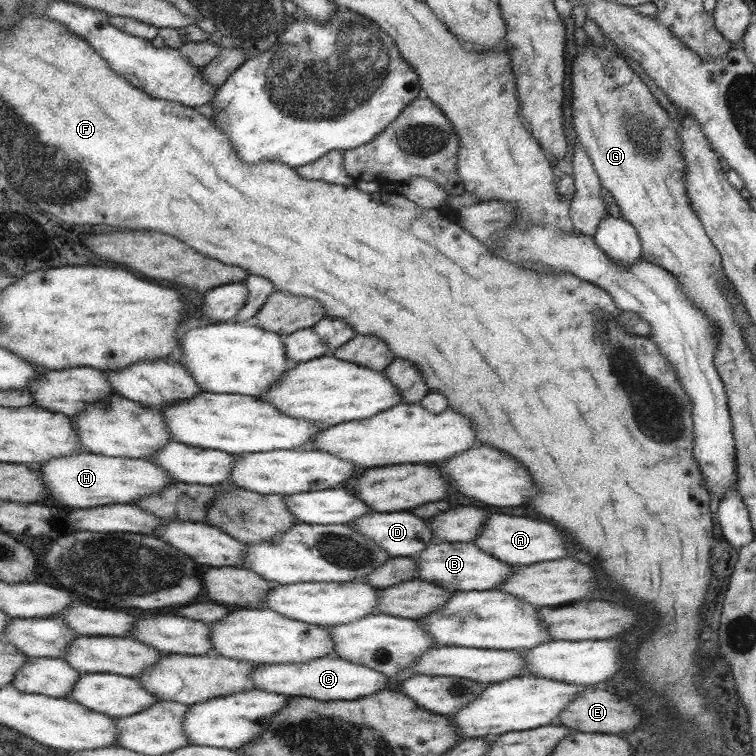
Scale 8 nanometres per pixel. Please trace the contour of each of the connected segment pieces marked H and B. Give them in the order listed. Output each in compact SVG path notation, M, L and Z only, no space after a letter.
M79 452L49 459L37 467L51 498L69 508L91 508L110 504L134 504L135 500L164 490L174 478L153 464L150 459L132 459L101 456L98 453Z
M433 538L429 546L423 549L422 554L411 556L418 561L417 579L429 584L438 584L441 588L449 592L463 591L486 591L498 589L507 582L511 573L517 569L499 560L490 553L483 552L477 544L473 542L453 543L450 541L437 540Z

